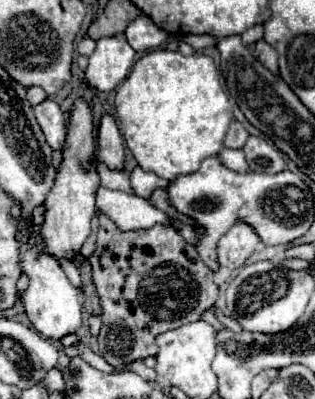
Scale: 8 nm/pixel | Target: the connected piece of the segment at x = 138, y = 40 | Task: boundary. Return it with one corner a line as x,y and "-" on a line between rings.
146,16
146,24
142,26
128,26
126,28
126,40
130,42
130,46
136,52
148,52
154,50
158,46
162,46
166,42
168,34
164,30
160,30
148,16

